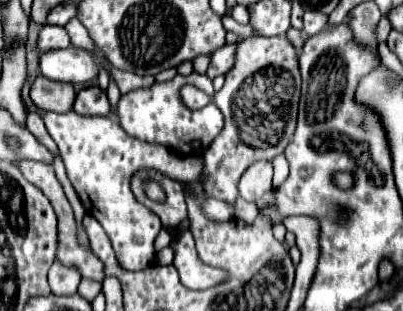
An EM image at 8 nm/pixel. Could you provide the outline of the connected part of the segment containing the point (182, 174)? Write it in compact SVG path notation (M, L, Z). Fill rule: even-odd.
M45 111L43 121L59 147L67 177L81 197L85 211L103 225L119 263L123 263L127 271L141 271L149 267L149 263L155 261L155 237L161 231L161 221L133 197L131 177L141 169L155 169L175 181L195 181L203 171L203 159L179 157L159 145L141 145L141 141L133 141L133 137L129 137L113 117Z

